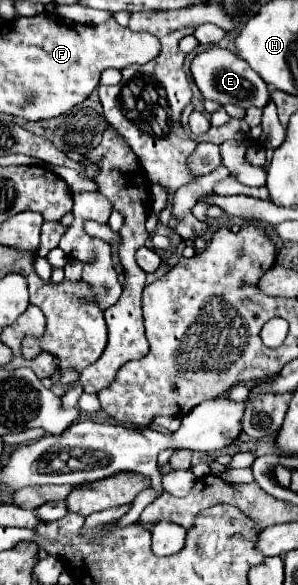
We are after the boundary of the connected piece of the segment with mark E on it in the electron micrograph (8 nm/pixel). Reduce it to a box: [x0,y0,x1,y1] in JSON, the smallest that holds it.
[191,47,271,109]

